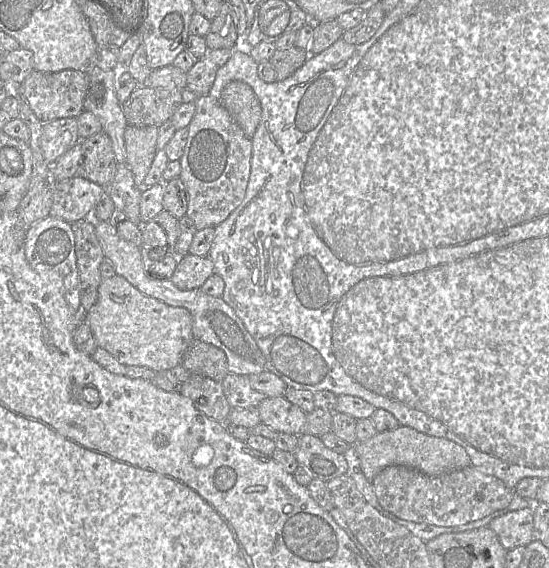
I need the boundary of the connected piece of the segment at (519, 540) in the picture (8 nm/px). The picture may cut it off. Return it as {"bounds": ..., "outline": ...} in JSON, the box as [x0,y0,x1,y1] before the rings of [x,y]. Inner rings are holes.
{"bounds":[488,506,533,550],"outline":[[[533,506],[506,513],[493,519],[488,525],[498,536],[506,550],[526,547],[533,541]]]}

